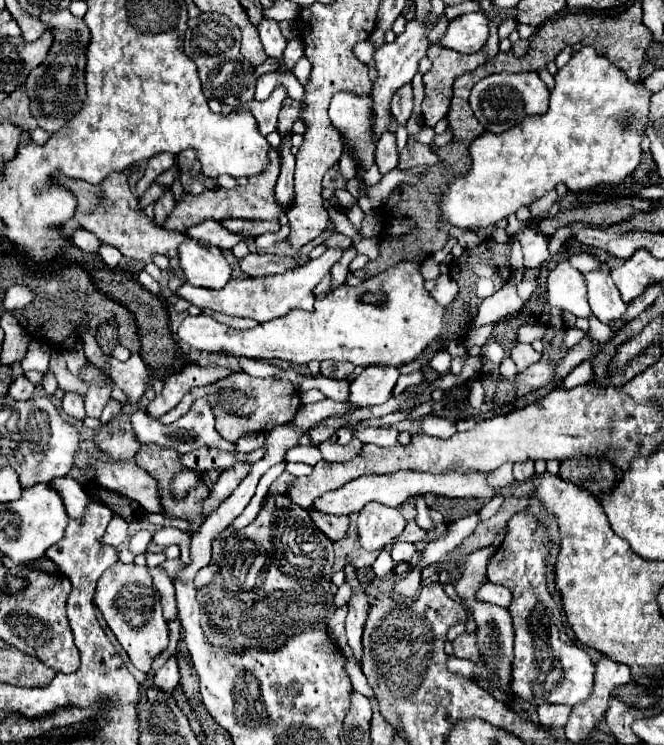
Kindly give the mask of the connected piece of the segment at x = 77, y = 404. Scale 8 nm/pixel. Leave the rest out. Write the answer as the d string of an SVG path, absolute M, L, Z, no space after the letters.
M65 392L63 400L61 400L61 408L65 414L73 416L75 420L83 420L85 418L85 408L83 408L83 398L77 392Z

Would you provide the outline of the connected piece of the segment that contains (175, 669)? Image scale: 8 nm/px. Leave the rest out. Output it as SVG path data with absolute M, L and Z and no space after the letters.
M171 656L163 668L157 670L157 674L153 676L153 686L165 690L165 692L173 692L175 686L179 684L179 664L177 664L177 658Z

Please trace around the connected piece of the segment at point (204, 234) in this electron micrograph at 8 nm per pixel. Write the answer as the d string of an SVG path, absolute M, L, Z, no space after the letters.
M215 220L207 222L207 224L197 224L195 228L191 228L191 232L187 232L191 238L205 242L205 244L213 244L219 248L233 248L237 242L246 242L250 253L257 253L254 244L254 237L227 232L221 224L215 224Z

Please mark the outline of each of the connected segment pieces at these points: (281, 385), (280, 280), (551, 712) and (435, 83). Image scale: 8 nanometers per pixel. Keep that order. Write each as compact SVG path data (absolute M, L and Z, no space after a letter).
M233 372L227 378L221 378L213 384L201 386L201 388L191 388L183 400L169 410L167 414L163 414L159 418L161 424L171 424L177 418L181 418L183 414L189 412L191 404L197 398L207 398L213 414L215 414L215 428L217 432L229 440L229 442L237 442L241 436L245 434L265 434L269 430L273 430L279 424L285 424L287 420L293 418L293 414L297 412L301 400L299 400L299 392L295 390L295 386L289 380L281 380L281 378L255 378L249 376L245 372Z
M327 248L323 256L305 262L303 266L297 266L293 270L287 270L283 274L263 276L263 278L231 278L231 282L221 290L209 290L209 288L197 288L191 284L183 284L177 290L177 296L189 300L197 308L211 308L215 312L227 314L227 316L239 316L239 318L251 318L255 322L269 322L279 316L285 316L291 310L313 310L315 294L313 288L331 272L331 266L339 262L343 256L343 250L339 248Z
M541 704L539 706L539 722L549 728L563 728L567 724L571 708L569 706L553 706L553 704Z
M491 4L493 12L495 12L495 18L489 20L489 38L485 42L485 46L481 50L477 50L475 54L459 54L455 50L447 50L447 48L439 48L439 46L429 46L427 50L427 58L431 60L431 70L427 74L423 74L423 84L425 84L425 100L423 100L423 120L425 124L429 126L435 126L441 118L447 116L449 112L449 106L451 106L451 96L453 96L453 82L467 74L467 72L473 72L477 66L481 66L483 62L491 60L491 56L495 56L499 52L499 38L497 38L497 26L505 20L505 18L511 18L515 20L517 18L517 8L499 8L497 4Z

